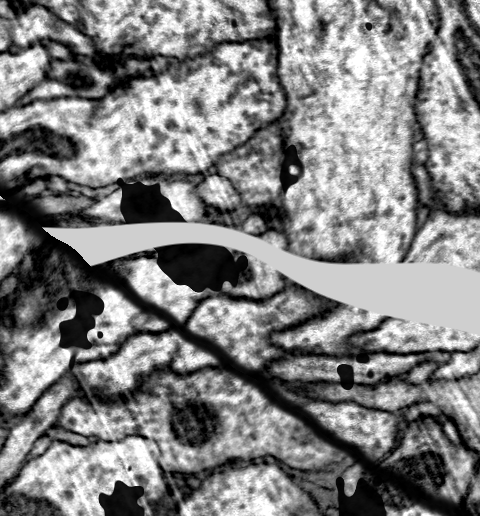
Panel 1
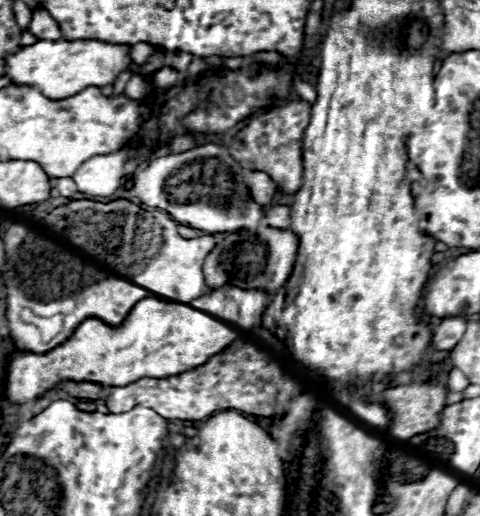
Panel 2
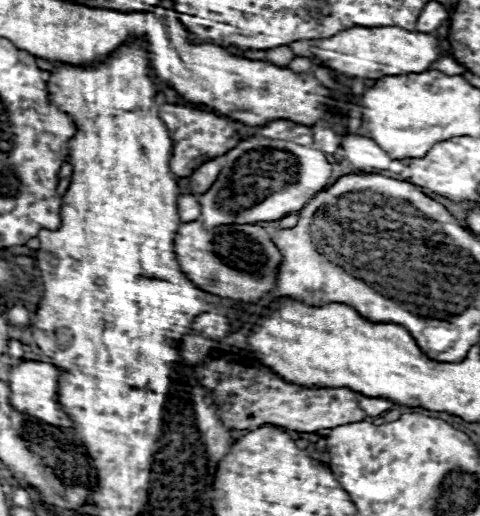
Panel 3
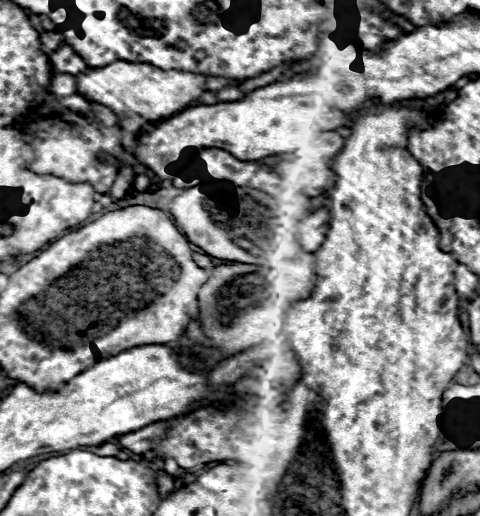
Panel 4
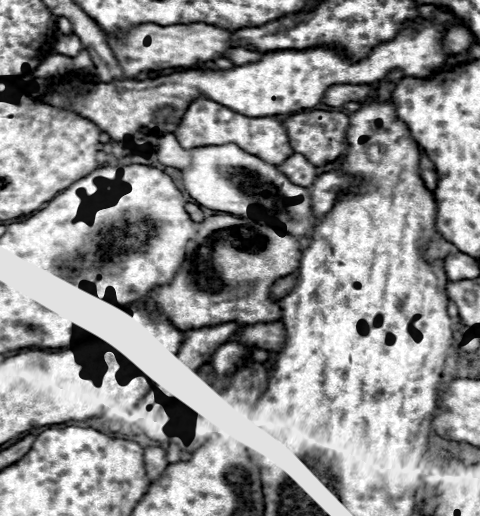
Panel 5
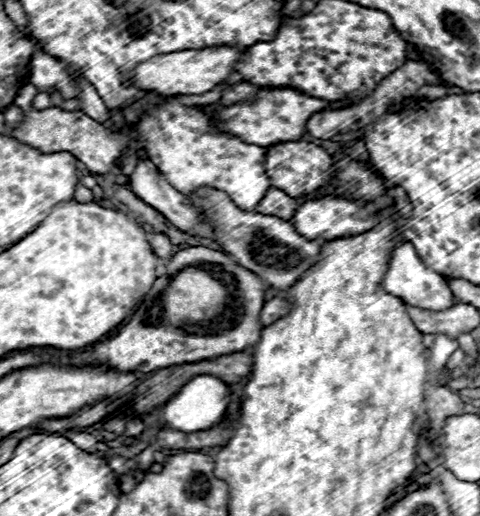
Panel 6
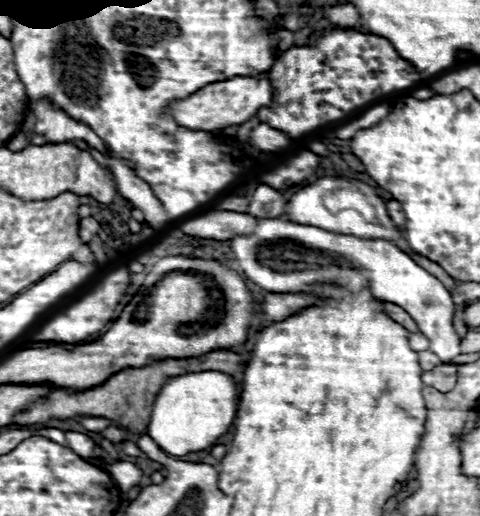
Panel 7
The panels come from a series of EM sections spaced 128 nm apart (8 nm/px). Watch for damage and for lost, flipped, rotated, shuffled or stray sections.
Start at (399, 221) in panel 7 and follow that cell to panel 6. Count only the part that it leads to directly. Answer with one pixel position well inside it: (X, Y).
(402, 203)

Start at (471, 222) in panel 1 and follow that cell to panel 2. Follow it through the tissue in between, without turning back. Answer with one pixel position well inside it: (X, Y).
(468, 284)

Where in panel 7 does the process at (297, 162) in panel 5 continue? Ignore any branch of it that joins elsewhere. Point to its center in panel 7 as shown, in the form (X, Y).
(266, 202)

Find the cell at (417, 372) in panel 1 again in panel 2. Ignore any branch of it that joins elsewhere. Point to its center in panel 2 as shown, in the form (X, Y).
(448, 334)

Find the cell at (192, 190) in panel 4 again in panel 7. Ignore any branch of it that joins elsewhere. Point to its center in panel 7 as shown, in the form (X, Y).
(279, 257)

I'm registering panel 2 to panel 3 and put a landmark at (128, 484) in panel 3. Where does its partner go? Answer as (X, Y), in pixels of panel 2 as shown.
(360, 469)

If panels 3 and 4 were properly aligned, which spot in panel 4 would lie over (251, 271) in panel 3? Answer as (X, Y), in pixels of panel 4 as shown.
(243, 308)

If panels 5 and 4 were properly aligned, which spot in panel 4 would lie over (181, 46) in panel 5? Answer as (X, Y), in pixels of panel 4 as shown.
(182, 89)

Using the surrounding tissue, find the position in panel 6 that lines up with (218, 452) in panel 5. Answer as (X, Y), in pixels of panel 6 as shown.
(191, 464)

